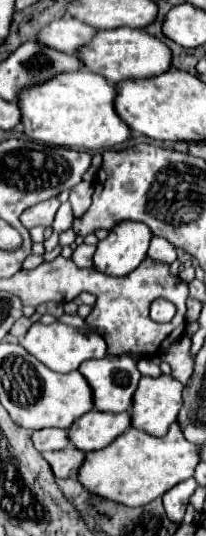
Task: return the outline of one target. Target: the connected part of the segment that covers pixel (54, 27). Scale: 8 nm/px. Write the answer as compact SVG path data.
M63 17L43 27L37 35L37 43L43 47L51 47L55 51L73 53L79 47L83 47L83 43L89 43L93 35L93 27L87 27L85 23L79 23L71 17Z

